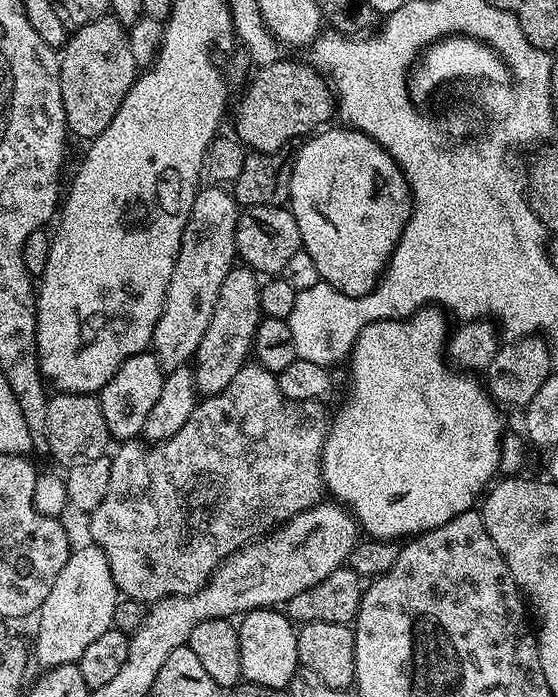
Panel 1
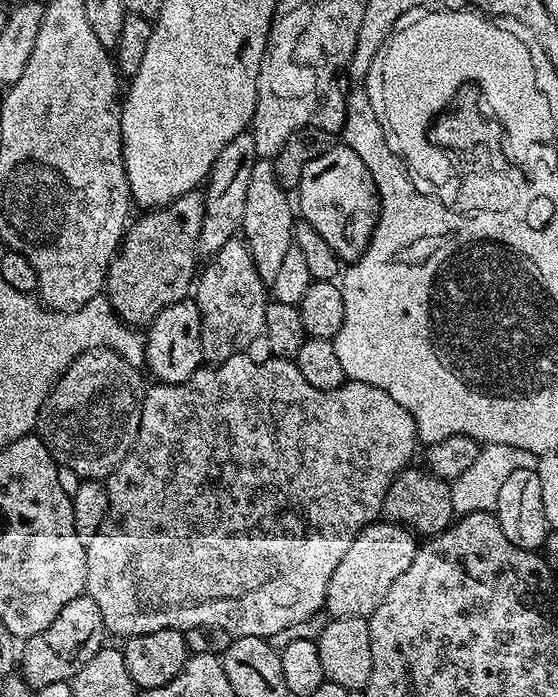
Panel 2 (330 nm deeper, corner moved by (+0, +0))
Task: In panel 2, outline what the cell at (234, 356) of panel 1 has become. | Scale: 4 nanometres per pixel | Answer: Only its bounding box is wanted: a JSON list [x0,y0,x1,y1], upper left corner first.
[242,159,294,286]

